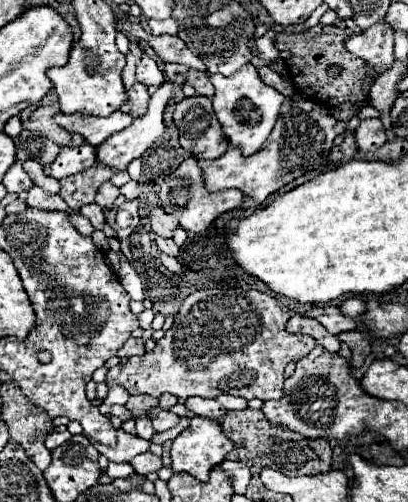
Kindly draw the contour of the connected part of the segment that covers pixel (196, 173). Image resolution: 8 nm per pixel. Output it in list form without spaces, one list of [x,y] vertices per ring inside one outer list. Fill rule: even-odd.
[[[189,156],[177,166],[175,172],[171,172],[163,178],[161,190],[159,190],[159,200],[161,200],[161,208],[167,214],[173,214],[185,230],[203,232],[209,228],[209,224],[219,214],[241,206],[243,192],[239,192],[237,188],[223,190],[223,192],[207,192],[207,186],[203,184],[203,170],[199,168],[199,160],[195,160],[195,156]]]

